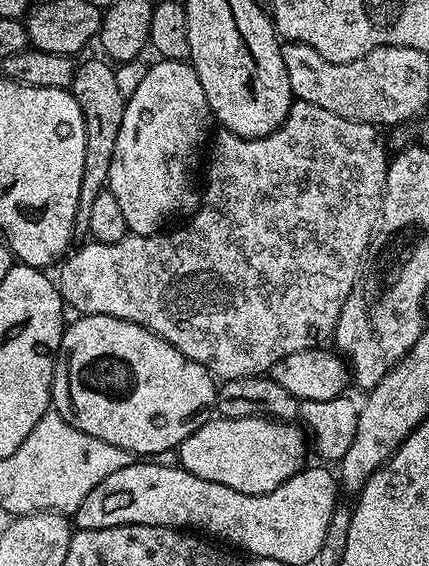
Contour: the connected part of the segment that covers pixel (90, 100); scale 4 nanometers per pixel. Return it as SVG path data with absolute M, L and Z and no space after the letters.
M100 59L77 64L77 73L71 89L75 102L79 102L79 110L85 123L83 186L79 190L79 210L73 227L78 237L83 236L81 238L89 236L91 206L95 203L96 196L106 191L109 182L111 158L115 158L115 141L119 139L119 126L123 126L123 110L127 99L126 93L121 93L121 84L113 73L114 65L108 59Z

